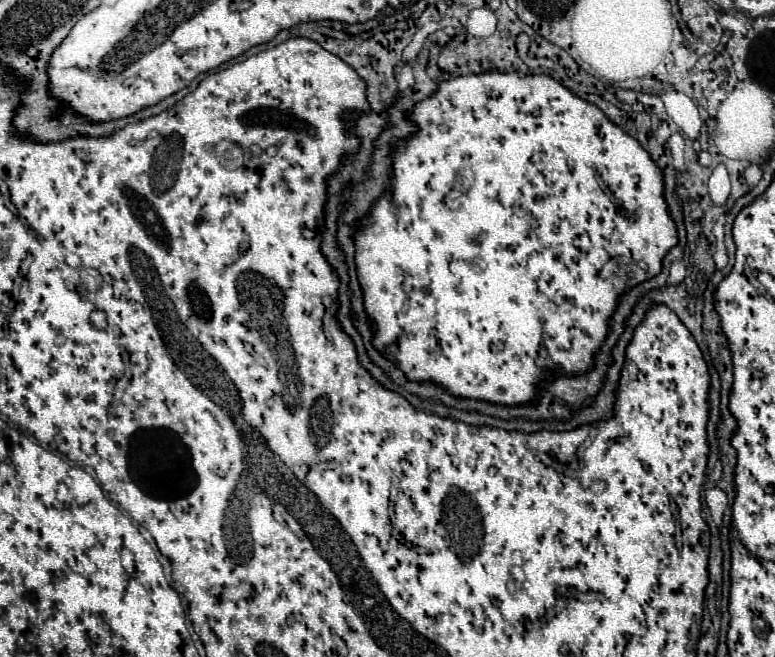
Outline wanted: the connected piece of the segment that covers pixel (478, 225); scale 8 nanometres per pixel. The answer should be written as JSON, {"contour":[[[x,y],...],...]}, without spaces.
{"contour":[[[516,72],[460,76],[442,82],[436,96],[420,102],[408,116],[420,126],[420,132],[396,144],[392,154],[394,184],[374,204],[372,216],[362,220],[362,228],[354,236],[364,306],[374,322],[374,346],[386,358],[396,360],[410,380],[434,380],[454,396],[480,398],[506,406],[534,400],[536,384],[540,380],[552,380],[554,370],[566,376],[588,372],[592,368],[592,356],[608,334],[608,322],[616,310],[618,296],[656,276],[664,254],[678,244],[676,224],[664,202],[662,170],[652,162],[648,152],[632,136],[612,124],[600,108],[580,100],[550,76],[520,76]]]}

